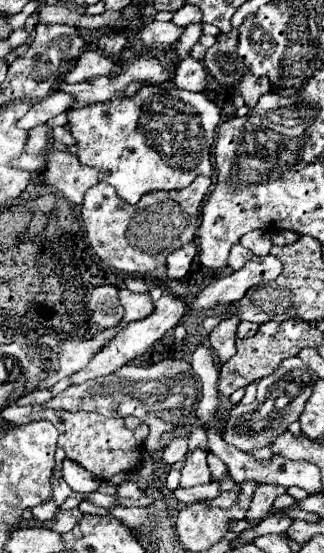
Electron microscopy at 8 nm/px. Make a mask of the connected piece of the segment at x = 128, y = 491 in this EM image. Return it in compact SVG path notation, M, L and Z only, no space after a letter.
M124 480L118 486L118 496L124 496L124 498L140 498L140 496L144 496L144 492L138 488L138 484L134 480Z

